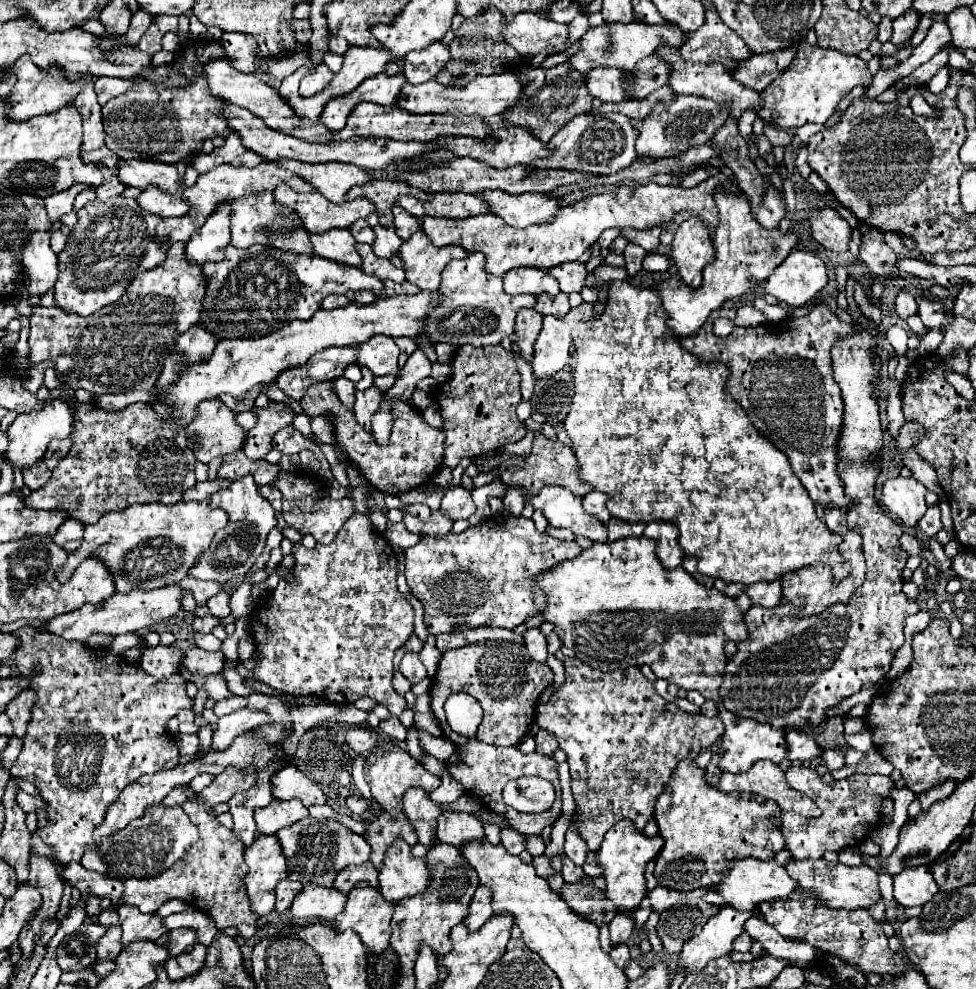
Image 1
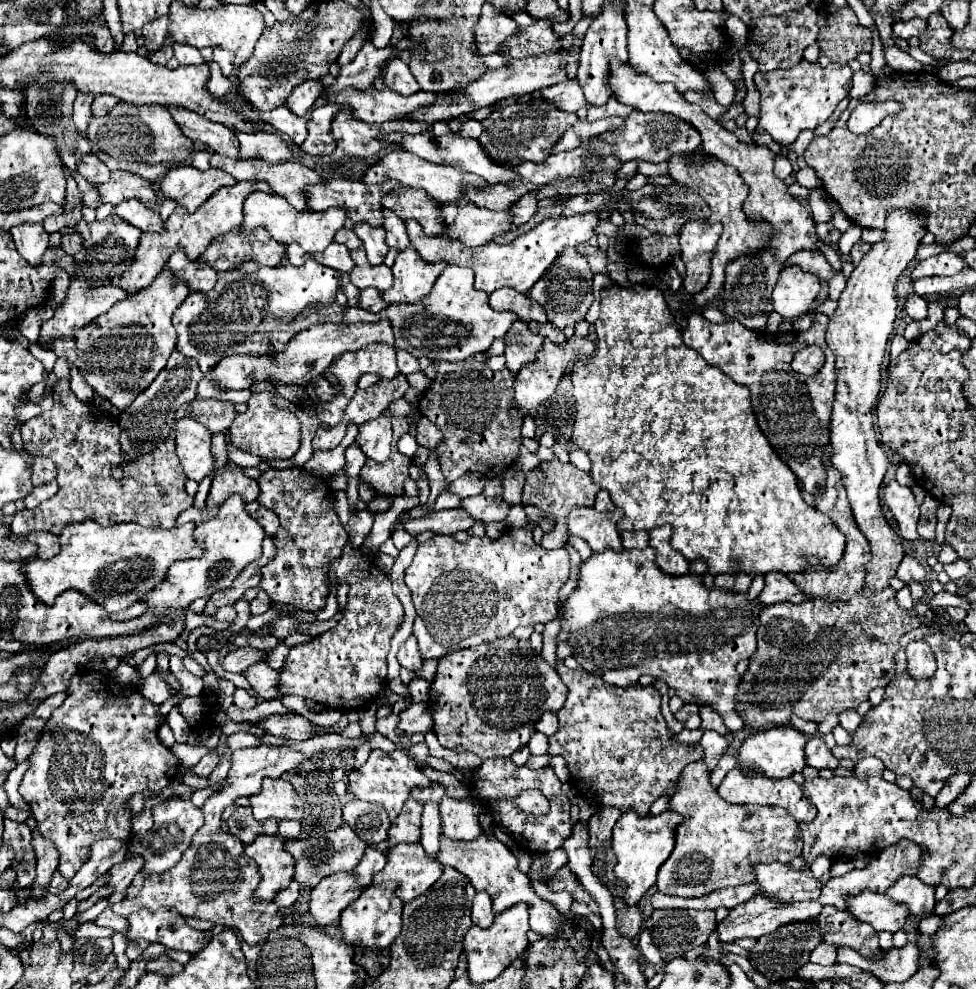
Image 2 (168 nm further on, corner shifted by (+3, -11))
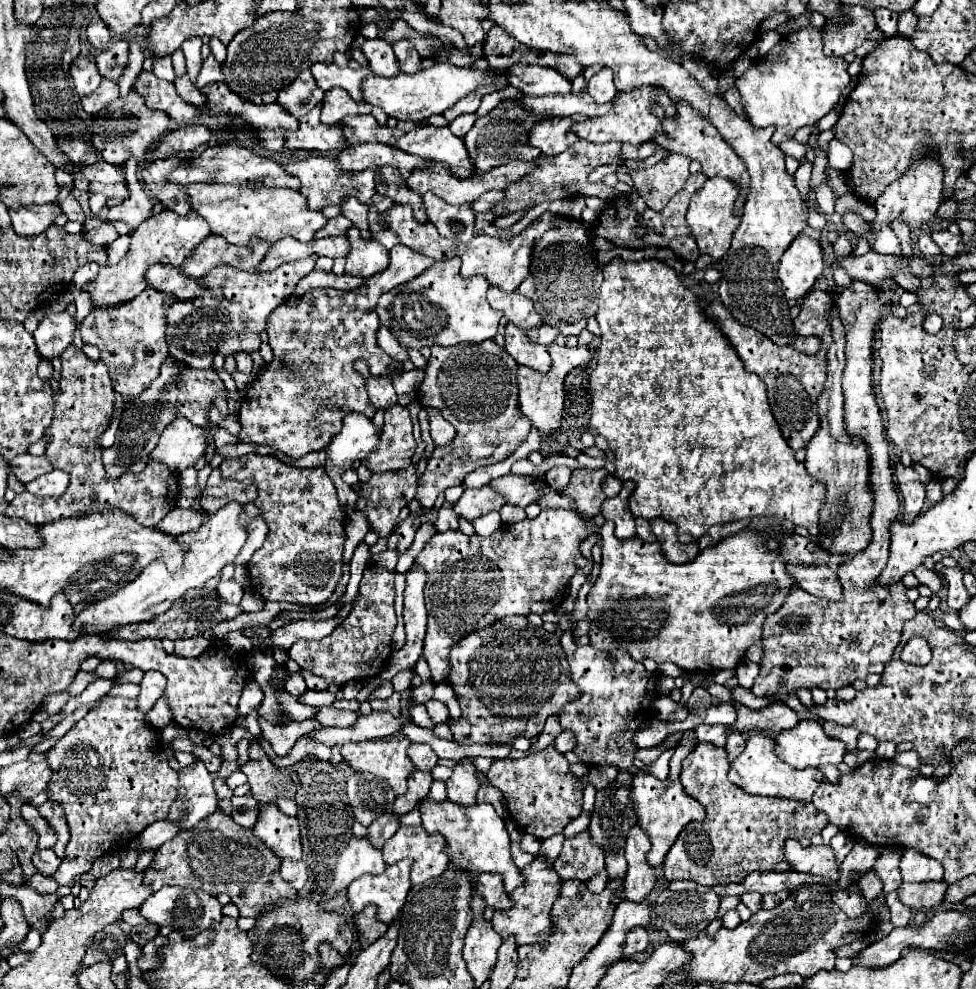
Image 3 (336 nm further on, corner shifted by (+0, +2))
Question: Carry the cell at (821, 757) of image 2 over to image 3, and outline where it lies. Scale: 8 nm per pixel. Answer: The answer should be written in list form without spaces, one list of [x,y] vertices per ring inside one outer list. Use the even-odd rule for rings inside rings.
[[[825,721],[825,723],[823,723],[823,729],[827,731],[827,735],[843,739],[843,743],[847,745],[847,749],[849,749],[849,751],[853,751],[853,749],[857,747],[857,737],[859,737],[859,731],[857,731],[855,727],[845,727],[845,725],[837,725],[837,723]]]

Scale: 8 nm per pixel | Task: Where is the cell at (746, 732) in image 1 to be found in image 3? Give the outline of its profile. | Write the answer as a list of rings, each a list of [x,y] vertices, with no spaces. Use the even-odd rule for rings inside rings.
[[[801,721],[793,729],[781,731],[777,737],[779,759],[795,769],[819,767],[823,763],[839,765],[847,753],[843,741],[829,737],[819,721]]]

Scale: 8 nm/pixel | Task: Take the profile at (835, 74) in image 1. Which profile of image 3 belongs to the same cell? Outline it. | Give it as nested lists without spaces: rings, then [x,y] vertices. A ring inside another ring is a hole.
[[[807,25],[805,29],[783,37],[767,55],[759,57],[741,77],[737,77],[737,91],[741,95],[743,111],[755,127],[775,125],[775,145],[791,139],[797,129],[817,123],[839,101],[841,91],[851,81],[847,63],[841,57],[823,53],[821,31]]]

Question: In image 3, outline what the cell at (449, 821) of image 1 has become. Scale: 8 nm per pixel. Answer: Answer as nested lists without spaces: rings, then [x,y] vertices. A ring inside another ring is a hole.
[[[471,757],[461,759],[455,765],[451,777],[445,781],[445,785],[447,785],[447,797],[457,805],[475,805],[479,781],[477,781],[477,769],[473,765],[473,759]]]

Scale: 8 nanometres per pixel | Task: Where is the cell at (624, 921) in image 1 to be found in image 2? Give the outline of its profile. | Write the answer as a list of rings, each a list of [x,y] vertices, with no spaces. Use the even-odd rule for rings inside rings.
[[[632,906],[632,908],[624,908],[616,912],[616,930],[620,932],[620,936],[634,940],[640,932],[640,926],[642,926],[640,906]]]

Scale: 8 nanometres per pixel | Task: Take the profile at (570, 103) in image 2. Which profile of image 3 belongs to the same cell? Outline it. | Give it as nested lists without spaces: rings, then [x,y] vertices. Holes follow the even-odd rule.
[[[515,63],[509,67],[509,83],[525,95],[543,97],[555,93],[571,93],[571,81],[559,75],[553,67]]]

